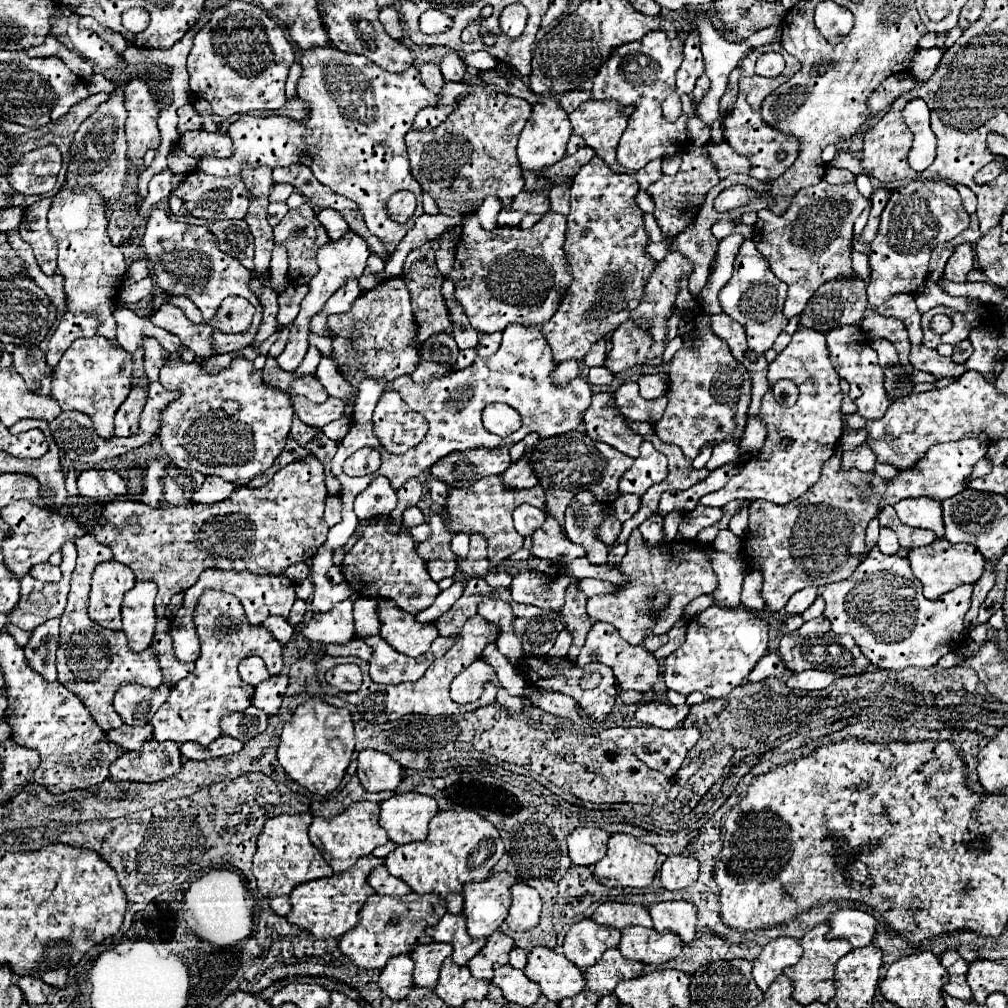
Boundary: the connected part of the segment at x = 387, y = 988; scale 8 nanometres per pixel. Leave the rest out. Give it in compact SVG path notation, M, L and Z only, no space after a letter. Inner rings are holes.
M399 956L391 958L389 964L383 968L377 986L391 998L391 1000L403 1000L409 990L413 988L413 960L411 956Z

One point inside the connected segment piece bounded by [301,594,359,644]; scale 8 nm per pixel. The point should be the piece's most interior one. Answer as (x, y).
(327, 627)

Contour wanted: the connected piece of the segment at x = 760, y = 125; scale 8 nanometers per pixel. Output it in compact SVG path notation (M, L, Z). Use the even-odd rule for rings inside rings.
M773 42L773 44L765 44L765 46L759 46L755 48L751 54L747 54L741 62L741 78L739 78L739 96L737 96L737 102L735 102L735 108L733 112L729 112L725 118L723 118L723 134L725 134L725 142L741 156L745 156L749 162L751 162L751 170L749 170L749 176L757 178L757 180L775 180L779 178L779 174L783 174L791 164L793 164L793 158L797 158L797 142L795 138L789 138L789 134L781 134L779 130L773 130L769 126L765 126L763 118L761 118L761 102L763 98L775 90L777 86L781 86L783 82L787 82L797 70L799 70L799 62L797 58L793 58L791 54L785 52L785 48L779 44L779 42ZM763 52L777 52L785 58L787 62L787 68L781 76L777 78L761 78L753 72L753 66L755 66L755 60L763 54ZM785 152L787 156L783 160L779 160L779 154Z

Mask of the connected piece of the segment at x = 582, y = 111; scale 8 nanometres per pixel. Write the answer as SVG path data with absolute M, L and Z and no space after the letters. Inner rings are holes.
M587 100L569 114L569 120L573 124L573 134L581 136L613 172L625 172L615 160L617 142L627 122L627 114L617 102Z

